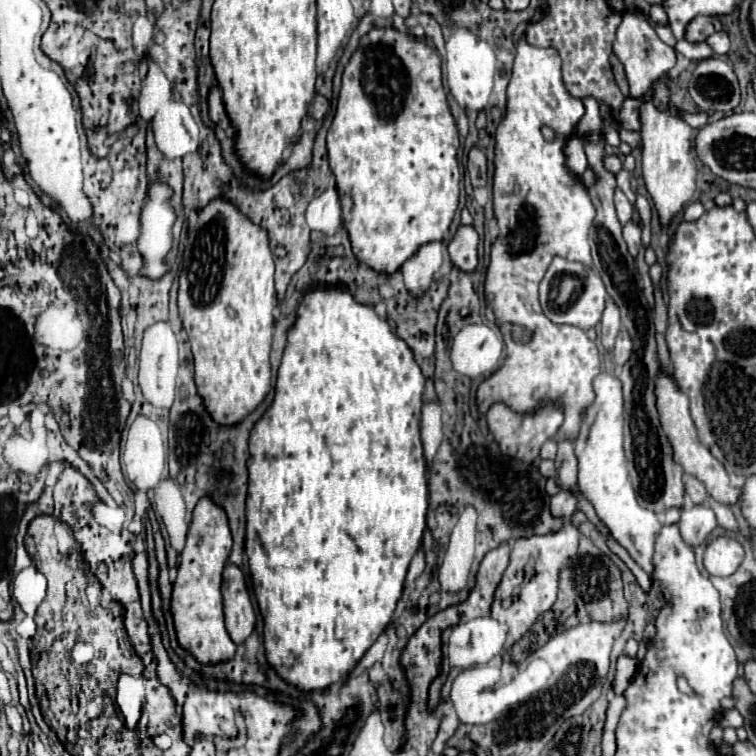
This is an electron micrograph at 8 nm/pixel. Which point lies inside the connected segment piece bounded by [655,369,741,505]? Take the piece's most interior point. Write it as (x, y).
(673, 406)

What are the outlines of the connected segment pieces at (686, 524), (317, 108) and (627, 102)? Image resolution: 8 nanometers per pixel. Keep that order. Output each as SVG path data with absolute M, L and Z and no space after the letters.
M693 505L681 511L681 519L677 525L683 541L689 547L697 547L717 527L717 521L715 521L715 513L707 505Z
M315 95L315 101L313 101L313 105L311 105L311 115L317 119L317 121L321 121L323 119L323 115L327 113L327 109L329 109L329 101L323 97L323 95Z
M625 97L621 111L619 111L619 121L623 129L631 129L631 131L639 131L641 129L641 119L639 119L639 111L643 105L643 97Z

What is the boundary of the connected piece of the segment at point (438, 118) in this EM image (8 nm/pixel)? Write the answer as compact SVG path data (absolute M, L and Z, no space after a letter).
M393 27L371 29L367 35L363 35L359 49L353 53L349 65L345 67L343 83L341 83L341 91L339 91L339 99L337 99L337 113L335 113L333 123L327 131L327 159L329 159L329 167L331 167L335 181L337 181L337 193L339 193L339 201L341 201L341 209L343 209L343 227L347 229L353 253L361 263L375 269L377 273L389 275L389 273L399 271L399 267L419 247L423 247L425 243L443 239L443 235L449 231L449 225L451 225L453 215L457 211L457 199L459 199L461 173L459 173L459 163L457 163L457 149L459 149L459 137L457 137L455 119L449 111L447 95L445 95L443 83L441 83L439 53L433 47L429 47L425 41L419 41L417 37L407 35L407 33L399 33Z

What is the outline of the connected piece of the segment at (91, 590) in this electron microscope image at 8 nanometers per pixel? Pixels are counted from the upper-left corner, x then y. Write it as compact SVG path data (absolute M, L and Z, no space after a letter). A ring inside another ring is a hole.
M49 515L37 517L29 525L29 537L35 539L35 567L47 579L47 595L35 613L37 635L33 637L31 647L33 677L43 719L57 733L57 737L67 739L67 743L75 743L75 735L79 735L79 731L83 731L83 735L95 735L95 739L99 739L99 735L119 739L125 725L115 705L117 677L123 671L135 677L143 671L143 661L135 655L127 639L121 605L117 601L101 599L101 585L95 577L91 577L81 557L77 557L79 545L67 523ZM77 637L95 647L91 671L87 665L83 671L71 661L69 653ZM71 667L77 667L81 677L77 687L71 685Z

